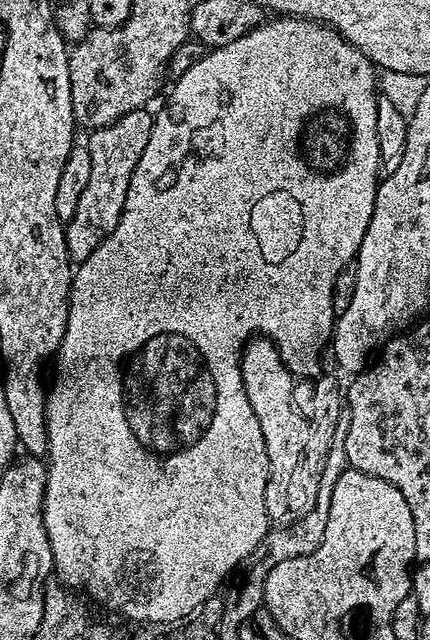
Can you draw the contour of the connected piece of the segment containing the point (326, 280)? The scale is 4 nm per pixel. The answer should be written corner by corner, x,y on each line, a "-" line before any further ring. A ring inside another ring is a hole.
275,16
275,17
272,17
272,18
271,18
271,19
270,19
270,20
264,20
264,21
263,21
263,23
261,23
261,24
260,24
260,25
259,25
259,26
254,26
254,27
253,27
253,28
252,28
252,29
251,29
251,30
250,30
250,32
248,32
248,33
247,33
247,34
246,34
246,35
245,35
245,36
241,36
241,37
240,37
240,38
238,38
238,39
237,39
237,40
233,40
233,44
225,44
225,45
224,45
224,46
217,46
217,47
214,47
214,49
212,49
212,50
211,50
211,51
210,51
210,52
209,52
209,53
208,53
208,54
207,54
207,55
205,55
205,56
204,56
204,58
203,58
203,59
201,59
201,61
199,61
199,62
198,62
198,63
197,63
197,64
193,64
193,68
189,68
189,72
185,72
185,76
181,76
181,77
180,77
180,78
176,78
176,79
174,79
174,82
173,82
173,85
175,85
175,87
173,87
173,88
172,88
172,90
171,90
171,95
169,95
169,96
168,96
168,98
167,98
167,103
165,103
165,104
164,104
164,106
163,106
163,107
161,107
161,108
160,108
160,110
159,110
159,114
158,114
158,110
157,110
157,113
156,113
156,114
155,114
155,115
154,115
154,120
155,120
155,123
154,123
154,124
153,124
153,132
152,132
152,133
151,133
151,135
150,135
150,136
149,136
149,144
145,144
145,152
141,152
141,160
137,160
137,168
133,168
133,176
132,176
132,177
131,177
131,179
130,179
130,180
129,180
129,192
128,192
128,193
127,193
127,195
126,195
126,196
125,196
125,208
124,208
124,209
123,209
123,211
122,211
122,212
121,212
121,220
120,220
120,221
119,221
119,223
118,223
118,224
117,224
117,228
113,228
113,232
112,232
112,233
111,233
111,234
110,234
110,236
109,236
109,237
108,237
108,238
106,238
106,240
104,240
104,241
103,241
103,242
102,242
102,243
101,243
101,244
100,244
100,245
99,245
99,246
98,246
98,247
97,247
97,248
96,248
96,249
95,249
95,251
93,251
93,253
91,253
91,255
90,255
90,256
88,256
88,257
87,257
87,259
85,259
85,260
84,260
84,261
83,261
83,262
81,262
81,263
78,263
78,265
76,265
76,266
75,266
75,267
74,267
74,270
73,270
73,277
72,277
72,280
71,280
71,301
70,301
70,302
68,302
68,303
67,303
67,331
66,331
66,332
65,332
65,336
64,336
64,337
63,337
63,339
62,339
62,340
61,340
61,344
60,344
60,345
59,345
59,353
58,353
58,355
57,355
57,357
56,357
56,358
55,358
55,359
54,359
54,362
53,362
53,365
55,365
55,383
53,383
53,384
52,384
52,386
51,386
51,383
50,383
50,386
49,386
49,389
48,389
48,390
47,390
47,391
46,391
46,394
45,394
45,409
46,409
46,411
47,411
47,453
46,453
46,455
45,455
45,463
46,463
46,466
47,466
47,485
46,485
46,486
45,486
45,488
44,488
44,506
43,506
43,514
44,514
44,524
45,524
45,532
47,532
47,533
48,533
48,538
49,538
49,544
50,544
50,545
51,545
51,546
52,546
52,560
53,560
53,562
54,562
54,569
53,569
53,570
54,570
54,573
55,573
55,574
56,574
56,575
57,575
57,576
58,576
58,573
59,573
59,578
58,578
58,581
59,581
59,582
60,582
60,583
62,583
62,585
64,585
64,586
66,586
66,587
68,587
68,588
70,588
70,589
72,589
72,590
74,590
74,591
76,591
76,592
82,592
82,593
83,593
83,594
84,594
84,595
86,595
86,597
87,597
87,598
88,598
88,599
90,599
90,601
91,601
91,602
92,602
92,603
94,603
94,602
93,602
93,601
95,601
95,602
100,602
100,604
101,604
101,605
103,605
103,606
108,606
108,608
109,608
109,609
111,609
111,610
116,610
116,612
117,612
117,613
119,613
119,614
124,614
124,616
125,616
125,617
127,617
127,618
132,618
132,620
133,620
133,621
135,621
135,622
139,622
139,623
135,623
135,624
155,624
155,623
151,623
151,622
171,622
171,623
167,623
167,624
175,624
175,623
178,623
178,622
179,622
179,621
180,621
180,620
183,620
183,619
186,619
186,618
187,618
187,617
188,617
188,616
191,616
191,615
194,615
194,614
195,614
195,612
196,612
196,611
198,611
198,610
199,610
199,608
200,608
200,607
201,607
201,606
202,606
202,605
203,605
203,603
204,603
204,602
207,602
207,601
208,601
208,600
209,600
209,598
210,598
210,597
213,597
213,596
215,596
215,595
216,595
216,594
217,594
217,591
218,591
218,590
219,590
219,589
217,589
217,588
218,588
218,586
219,586
219,585
221,585
221,584
222,584
222,582
223,582
223,581
225,581
225,580
226,580
226,578
227,578
227,573
229,573
229,572
230,572
230,570
231,570
231,569
233,569
233,568
234,568
234,566
235,566
235,565
237,565
237,564
238,564
238,562
243,562
243,563
246,563
246,562
247,562
247,561
248,561
248,559
250,559
250,557
251,557
251,553
253,553
253,552
254,552
254,551
255,551
255,550
256,550
256,549
257,549
257,547
259,547
259,545
260,545
260,544
261,544
261,540
262,540
262,539
263,539
263,538
264,538
264,536
266,536
266,535
267,535
267,532
268,532
268,529
269,529
269,523
268,523
268,520
267,520
267,509
266,509
266,508
265,508
265,500
266,500
266,499
267,499
267,498
268,498
268,497
269,497
269,479
270,479
270,478
271,478
271,477
272,477
272,455
271,455
271,454
270,454
270,453
268,453
268,452
267,452
267,451
266,451
266,450
265,450
265,436
261,436
261,424
257,424
257,416
253,416
253,408
252,408
252,407
251,407
251,405
250,405
250,404
249,404
249,396
245,396
245,392
244,392
244,391
243,391
243,381
242,381
242,380
241,380
241,368
240,368
240,367
239,367
239,355
240,355
240,354
242,354
242,352
243,352
243,348
244,348
244,346
246,346
246,345
247,345
247,343
248,343
248,341
249,341
249,335
250,335
250,334
251,334
251,333
252,333
252,332
258,332
258,333
259,333
259,334
260,334
260,335
263,335
263,336
266,336
266,337
268,337
268,338
270,338
270,339
271,339
271,341
272,341
272,342
274,342
274,343
275,343
275,346
276,346
276,348
277,348
277,349
278,349
278,350
279,350
279,355
280,355
280,356
281,356
281,360
282,360
282,361
283,361
283,362
284,362
284,363
285,363
285,365
287,365
287,371
288,371
288,372
290,372
290,373
291,373
291,374
292,374
292,375
293,375
293,376
298,376
298,377
299,377
299,378
300,378
300,379
303,379
303,380
310,380
310,379
312,379
312,378
314,378
314,377
316,377
316,375
318,375
318,374
319,374
319,373
320,373
320,370
319,370
319,357
321,357
321,356
322,356
322,354
323,354
323,350
324,350
324,354
325,354
325,351
326,351
326,350
327,350
327,349
328,349
328,346
329,346
329,343
330,343
330,340
331,340
331,336
332,336
332,333
333,333
333,331
334,331
334,328
335,328
335,320
336,320
336,317
337,317
337,316
336,316
336,315
335,315
335,313
334,313
334,312
333,312
333,284
334,284
334,283
335,283
335,281
336,281
336,280
337,280
337,272
341,272
341,268
345,268
345,264
349,264
349,263
350,263
350,262
355,262
355,261
356,261
356,258
357,258
357,255
358,255
358,252
359,252
359,249
360,249
360,248
361,248
361,240
365,240
365,232
366,232
366,231
367,231
367,229
368,229
368,228
369,228
369,220
370,220
370,219
371,219
371,217
372,217
372,216
373,216
373,208
374,208
374,207
375,207
375,193
377,193
377,192
378,192
378,190
379,190
379,183
380,183
380,181
381,181
381,175
380,175
380,172
379,172
379,149
378,149
378,148
377,148
377,104
378,104
378,103
379,103
379,100
380,100
380,95
379,95
379,94
378,94
378,93
377,93
377,70
376,70
376,67
374,67
374,66
372,66
372,65
371,65
371,61
369,61
369,60
368,60
368,59
367,59
367,57
366,57
366,56
364,56
364,54
363,54
363,51
361,51
361,50
358,50
358,49
357,49
357,48
356,48
356,47
355,47
355,46
354,46
354,45
353,45
353,44
349,44
349,43
348,43
348,42
346,42
346,41
345,41
345,40
344,40
344,38
343,38
343,37
341,37
341,36
340,36
340,34
338,34
338,33
337,33
337,31
335,31
335,29
332,29
332,28
331,28
331,27
329,27
329,26
324,26
324,25
323,25
323,23
321,23
321,22
313,22
313,21
311,21
311,19
310,19
310,18
288,18
288,17
286,17
286,16

